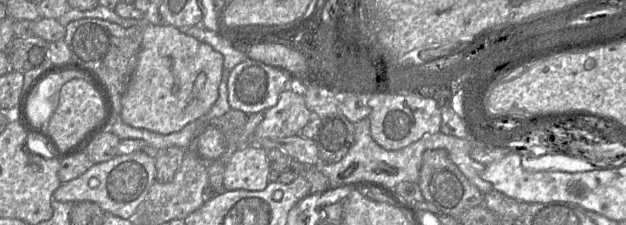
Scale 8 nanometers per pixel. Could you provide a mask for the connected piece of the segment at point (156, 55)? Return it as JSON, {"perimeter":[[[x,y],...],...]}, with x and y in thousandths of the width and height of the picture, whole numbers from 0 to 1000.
{"perimeter":[[[235,107],[219,276],[195,431],[192,529],[260,600],[292,573],[327,511],[350,427],[356,249],[335,200],[273,111]]]}

